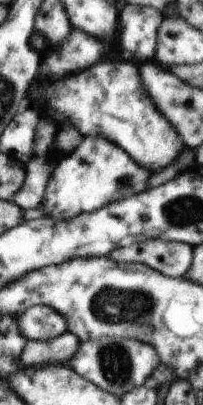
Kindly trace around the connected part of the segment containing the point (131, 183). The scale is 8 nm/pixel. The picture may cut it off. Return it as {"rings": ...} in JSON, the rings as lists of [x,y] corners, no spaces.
{"rings":[[[87,135],[71,155],[60,160],[45,187],[41,207],[47,217],[71,219],[84,213],[93,213],[113,201],[133,197],[147,187],[151,171],[137,165],[121,147],[109,143],[99,135]]]}

